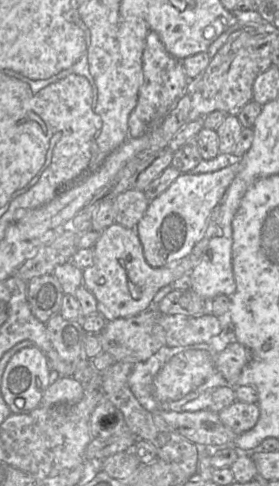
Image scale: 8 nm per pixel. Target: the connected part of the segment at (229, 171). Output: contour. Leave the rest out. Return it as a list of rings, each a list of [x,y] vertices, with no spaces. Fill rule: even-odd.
[[[241,159],[215,172],[181,173],[167,190],[150,201],[135,231],[142,243],[144,257],[151,267],[164,267],[190,254],[205,235],[212,210],[221,202],[240,171]]]

